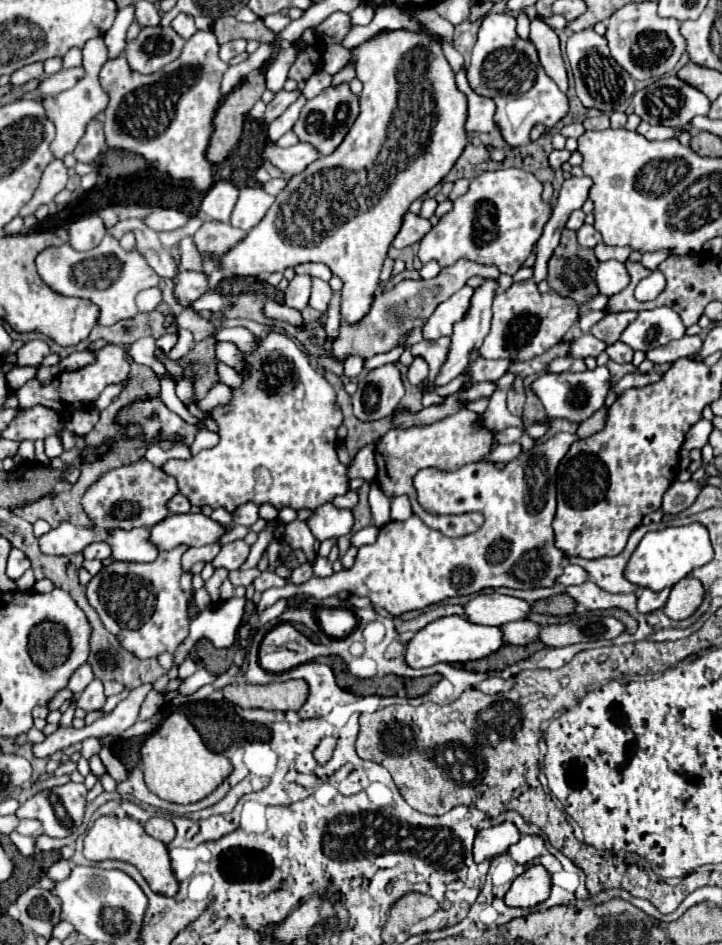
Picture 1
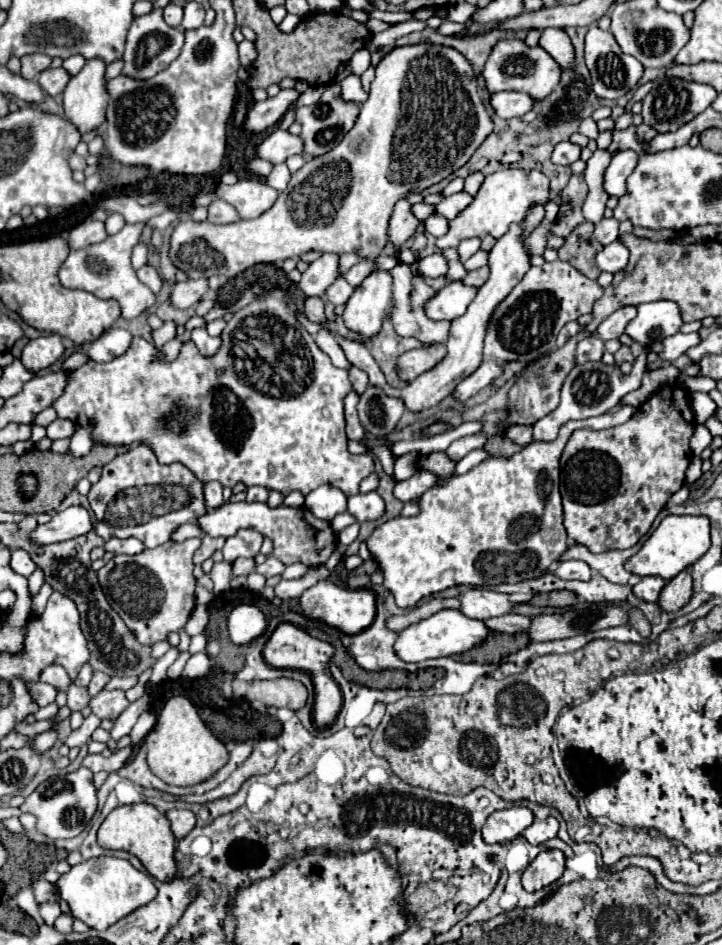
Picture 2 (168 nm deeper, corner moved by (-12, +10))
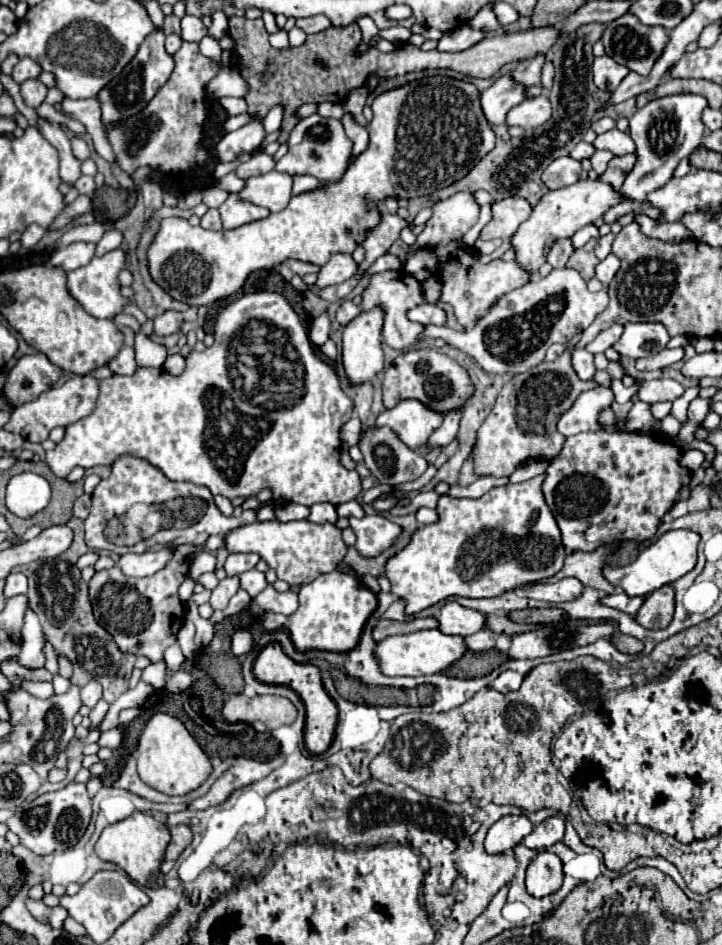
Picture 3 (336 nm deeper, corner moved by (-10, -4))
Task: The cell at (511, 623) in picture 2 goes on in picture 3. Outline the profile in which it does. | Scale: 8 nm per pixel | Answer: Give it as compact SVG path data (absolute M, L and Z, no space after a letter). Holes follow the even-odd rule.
M480 630L472 636L466 636L464 646L472 652L486 652L496 646L496 640L498 640L498 634L494 634L492 630Z

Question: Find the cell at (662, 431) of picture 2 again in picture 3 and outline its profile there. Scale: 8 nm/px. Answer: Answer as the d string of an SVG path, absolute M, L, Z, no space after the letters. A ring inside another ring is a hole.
M618 430L582 432L566 438L562 454L550 462L542 482L542 494L562 532L566 552L590 552L606 542L616 540L648 540L656 534L662 516L676 502L678 490L690 482L690 470L678 464L682 450L666 442L660 434L630 434Z

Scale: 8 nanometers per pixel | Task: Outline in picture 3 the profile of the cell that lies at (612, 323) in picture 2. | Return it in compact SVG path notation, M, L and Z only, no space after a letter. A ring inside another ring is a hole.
M612 324L610 328L606 328L606 330L602 330L588 346L586 346L586 350L588 352L592 352L592 354L598 354L598 352L604 352L604 350L608 350L618 338L620 338L620 334L622 334L622 330L624 330L624 326L620 326L620 324Z

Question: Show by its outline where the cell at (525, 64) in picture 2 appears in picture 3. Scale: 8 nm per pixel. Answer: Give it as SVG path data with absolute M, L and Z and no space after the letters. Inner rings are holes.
M500 76L488 90L482 92L482 110L490 126L506 122L510 108L518 106L524 100L522 86L510 82L510 76Z

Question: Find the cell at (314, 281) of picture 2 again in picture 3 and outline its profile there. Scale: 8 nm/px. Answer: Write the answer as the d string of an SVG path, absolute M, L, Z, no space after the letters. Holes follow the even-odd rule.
M334 254L328 264L324 264L318 272L318 286L332 286L352 278L358 270L352 254Z

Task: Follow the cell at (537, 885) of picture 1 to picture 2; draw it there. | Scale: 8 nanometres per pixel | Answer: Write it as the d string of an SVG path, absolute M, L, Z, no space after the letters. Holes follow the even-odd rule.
M542 850L524 870L522 886L526 892L542 890L564 874L564 854L560 850Z

